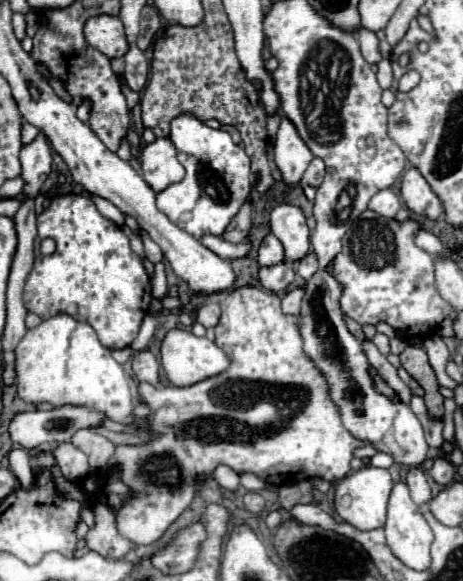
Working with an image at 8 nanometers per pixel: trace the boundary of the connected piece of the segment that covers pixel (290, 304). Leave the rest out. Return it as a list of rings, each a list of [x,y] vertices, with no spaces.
[[[294,288],[282,298],[282,312],[286,314],[298,314],[300,312],[300,302],[304,296],[304,288]]]

